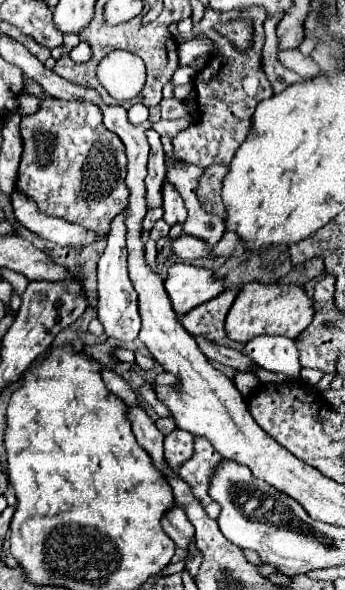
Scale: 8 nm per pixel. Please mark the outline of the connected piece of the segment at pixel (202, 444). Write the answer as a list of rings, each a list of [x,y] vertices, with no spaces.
[[[194,438],[194,444],[196,446],[194,446],[192,460],[188,460],[178,470],[178,474],[190,486],[196,500],[200,500],[206,514],[210,518],[218,518],[220,506],[216,506],[216,502],[212,502],[212,498],[208,498],[208,474],[212,474],[212,466],[216,466],[216,462],[220,462],[222,456],[216,454],[214,446],[206,438]]]

